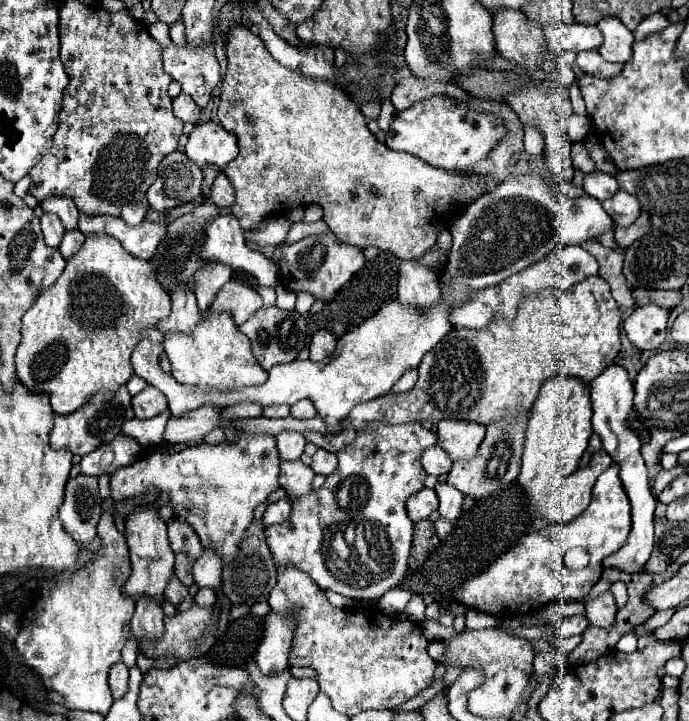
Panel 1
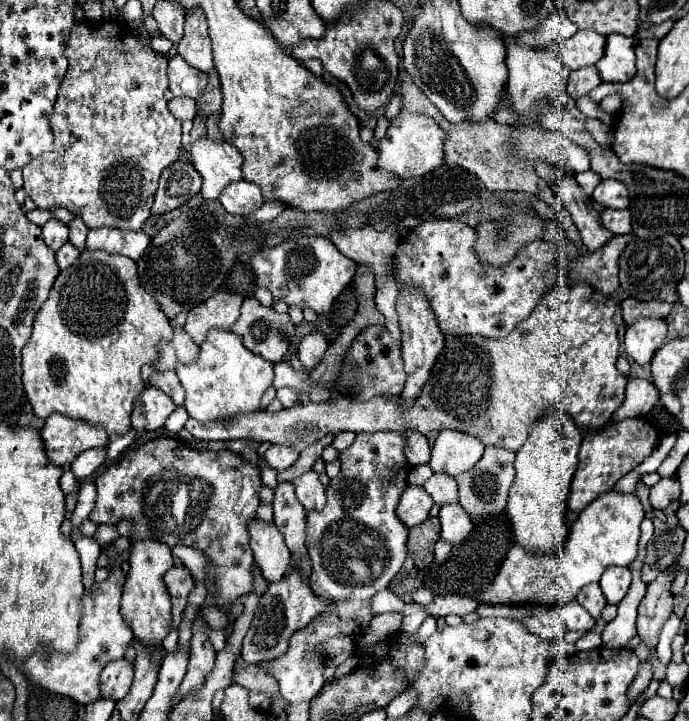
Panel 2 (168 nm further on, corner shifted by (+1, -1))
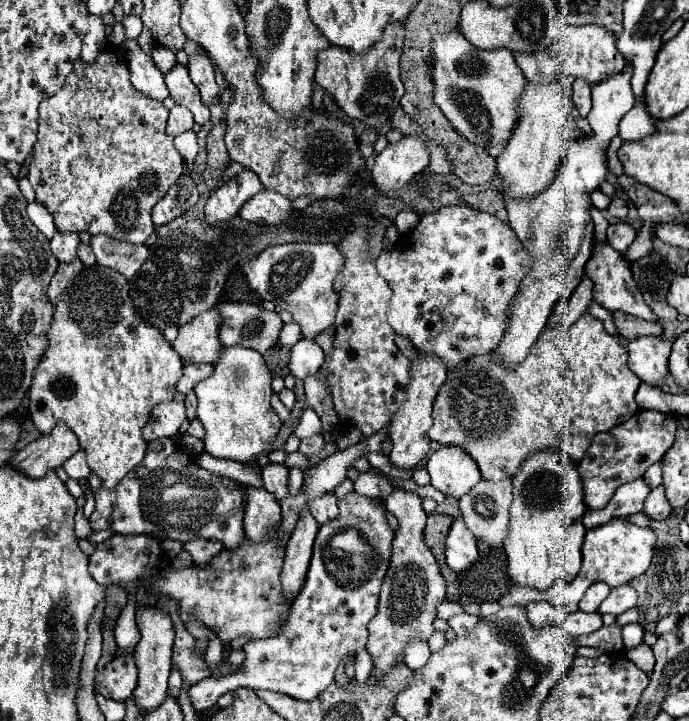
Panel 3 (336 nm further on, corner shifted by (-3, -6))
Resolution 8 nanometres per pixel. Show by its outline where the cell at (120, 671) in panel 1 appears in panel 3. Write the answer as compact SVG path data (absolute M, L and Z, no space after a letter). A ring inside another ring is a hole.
M131 653L117 655L101 673L95 677L95 689L115 701L131 697L137 685L137 667Z

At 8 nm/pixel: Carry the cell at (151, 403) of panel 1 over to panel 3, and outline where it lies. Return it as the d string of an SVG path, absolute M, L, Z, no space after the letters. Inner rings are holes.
M165 401L159 403L149 417L149 423L143 427L143 439L153 441L161 437L175 437L181 423L185 421L185 405L183 401Z

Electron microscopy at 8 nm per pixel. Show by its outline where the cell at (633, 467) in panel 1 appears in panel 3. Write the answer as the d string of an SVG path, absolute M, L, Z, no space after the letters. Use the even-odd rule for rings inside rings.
M627 583L627 585L621 585L621 587L615 587L611 589L609 597L601 603L599 607L599 613L613 613L613 615L619 615L631 607L637 605L637 593L635 589Z

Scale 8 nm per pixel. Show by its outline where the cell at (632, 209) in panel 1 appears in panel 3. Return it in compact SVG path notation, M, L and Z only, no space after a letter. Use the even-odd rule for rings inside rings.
M625 221L613 223L607 227L607 239L613 243L613 247L617 247L617 251L625 251L635 239L635 229Z

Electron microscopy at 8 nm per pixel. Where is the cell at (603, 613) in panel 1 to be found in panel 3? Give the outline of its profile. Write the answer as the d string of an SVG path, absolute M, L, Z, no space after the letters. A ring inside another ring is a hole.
M593 583L593 585L587 589L587 593L583 595L583 599L581 599L581 603L579 603L579 609L585 611L585 613L595 613L595 611L599 609L601 601L609 595L609 591L611 591L611 589L609 589L605 583Z

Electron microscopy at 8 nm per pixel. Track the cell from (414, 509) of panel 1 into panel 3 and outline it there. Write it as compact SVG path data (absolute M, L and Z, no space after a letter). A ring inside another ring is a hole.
M395 489L387 497L385 507L399 521L399 531L393 541L391 567L381 587L379 613L369 623L367 651L373 655L375 661L371 677L389 671L389 667L401 661L401 649L409 639L413 637L429 639L433 635L435 609L439 603L445 601L445 579L439 571L433 553L423 543L423 529L427 523L427 513L423 511L423 497L407 489Z

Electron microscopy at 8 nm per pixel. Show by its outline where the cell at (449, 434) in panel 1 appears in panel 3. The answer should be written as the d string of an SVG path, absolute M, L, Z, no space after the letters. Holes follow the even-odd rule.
M441 445L427 459L427 471L431 475L431 485L453 497L465 495L481 479L473 457L457 445Z

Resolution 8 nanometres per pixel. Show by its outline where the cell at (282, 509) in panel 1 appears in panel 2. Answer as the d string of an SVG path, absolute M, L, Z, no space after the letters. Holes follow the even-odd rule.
M279 482L275 488L275 500L273 500L273 514L275 524L279 532L285 536L287 548L297 554L299 562L307 560L307 548L305 548L305 518L307 512L303 510L301 502L297 502L293 482Z

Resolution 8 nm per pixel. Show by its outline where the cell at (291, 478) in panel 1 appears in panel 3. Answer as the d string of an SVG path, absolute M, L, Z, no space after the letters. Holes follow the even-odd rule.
M323 493L315 499L309 501L309 511L313 515L313 519L323 525L327 521L333 521L337 515L339 515L339 509L337 509L337 497L335 493Z

